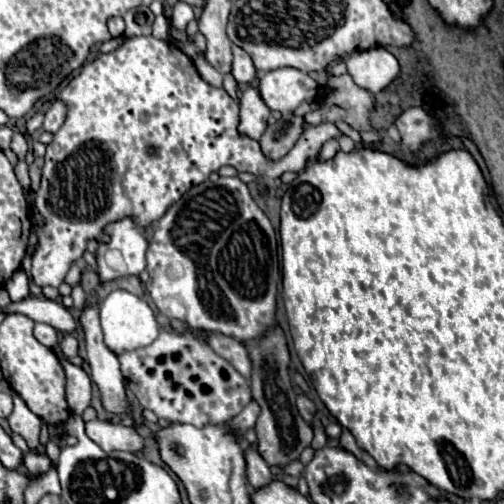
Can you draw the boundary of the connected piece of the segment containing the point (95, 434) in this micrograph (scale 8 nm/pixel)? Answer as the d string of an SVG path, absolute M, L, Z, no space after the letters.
M90 420L86 424L86 434L104 450L126 450L126 452L140 452L142 438L130 426L116 426L104 420Z

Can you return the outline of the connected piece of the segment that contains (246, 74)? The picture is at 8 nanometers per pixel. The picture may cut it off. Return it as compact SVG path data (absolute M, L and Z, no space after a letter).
M232 46L232 54L234 54L232 74L234 74L236 82L238 84L250 84L256 76L256 68L252 64L252 58L240 46Z

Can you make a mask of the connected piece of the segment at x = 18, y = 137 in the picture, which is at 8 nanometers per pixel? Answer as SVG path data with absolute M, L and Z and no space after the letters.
M15 132L12 140L12 150L19 157L25 157L28 152L28 144L21 132Z

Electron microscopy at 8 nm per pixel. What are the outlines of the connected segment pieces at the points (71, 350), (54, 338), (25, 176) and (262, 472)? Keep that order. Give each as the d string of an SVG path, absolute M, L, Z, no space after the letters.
M66 334L60 342L60 348L62 352L66 354L66 358L72 358L72 356L78 356L78 340L72 336L72 334Z
M40 322L34 324L34 336L40 344L44 344L48 348L58 344L58 332L50 324L40 324Z
M18 161L18 164L14 167L15 175L25 190L30 189L31 180L29 177L28 165L25 161Z
M254 446L244 450L244 460L246 460L246 478L252 488L260 488L272 480L272 472L264 458L256 452Z

